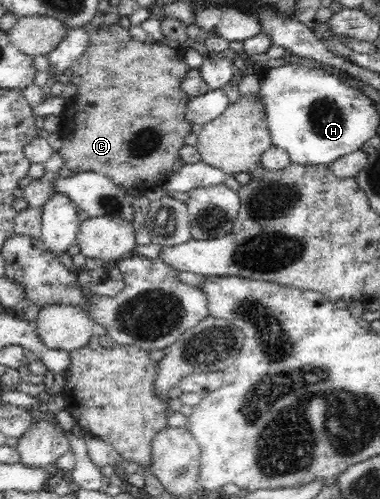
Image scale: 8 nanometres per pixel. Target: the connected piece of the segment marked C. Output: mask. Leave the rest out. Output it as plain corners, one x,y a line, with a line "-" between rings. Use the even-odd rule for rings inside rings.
108,21
100,26
89,25
87,27
89,46
86,51
76,60
76,63
70,67
70,73
73,73
69,77
69,81
74,83
77,87
77,94
67,101
65,110
62,113
64,118
64,127
61,132
63,139
63,147
60,150
65,166
76,174
77,172
99,172
101,175
108,177
108,180
114,183
116,186
124,191
130,189
139,189
146,191
160,187
164,177
172,171
172,167
179,158
179,152
185,145
186,137
192,132
197,130
192,123
187,119
187,107
191,99
189,95
184,93
181,83
190,66
186,63
183,51
178,47
174,47
170,44
166,45
150,45
150,42
142,43
132,39
130,32
124,27
120,26
115,21

